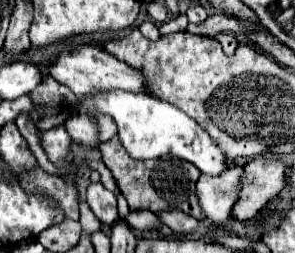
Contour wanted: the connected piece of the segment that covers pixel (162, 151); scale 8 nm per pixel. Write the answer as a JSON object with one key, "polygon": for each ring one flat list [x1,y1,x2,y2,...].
{"polygon":[[110,89,110,91,88,93,86,97,80,97,80,99,76,99,74,105,70,105,68,117,62,125,66,127,72,141,76,141,78,145,86,145,90,149,96,149,100,129,98,129,98,123,94,121,92,111,98,115,112,117,112,121,116,123,116,131,118,131,116,135,118,135,120,143,124,145,128,155,136,161,174,155,178,159,194,163,206,175,218,175,228,163,226,155,214,145,210,135,196,121,192,121,178,107,174,107,158,97,152,97,148,93]]}

